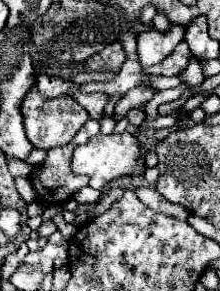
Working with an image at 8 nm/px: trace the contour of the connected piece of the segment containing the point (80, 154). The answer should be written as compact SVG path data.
M128 131L122 133L122 135L98 133L96 137L92 137L92 141L88 141L86 145L80 145L74 151L72 171L76 175L88 175L92 189L102 189L112 179L118 179L118 177L124 177L124 175L142 175L146 171L146 165L144 165L142 153L140 153L140 143L134 135L130 135Z

